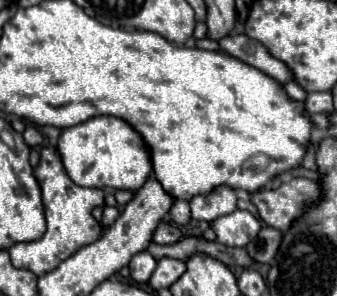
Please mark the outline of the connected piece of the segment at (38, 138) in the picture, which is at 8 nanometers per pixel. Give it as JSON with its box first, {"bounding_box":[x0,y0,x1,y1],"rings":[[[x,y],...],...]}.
{"bounding_box":[24,124,42,148],"rings":[[[28,124],[26,126],[26,130],[24,130],[24,142],[30,146],[30,148],[36,148],[36,146],[40,146],[42,144],[42,134],[38,132],[38,128],[36,126],[32,126],[32,124]]]}

